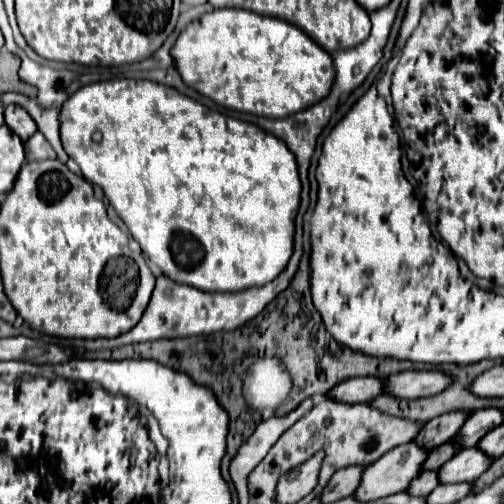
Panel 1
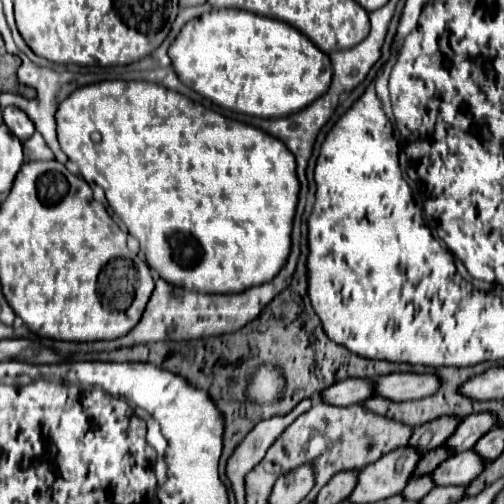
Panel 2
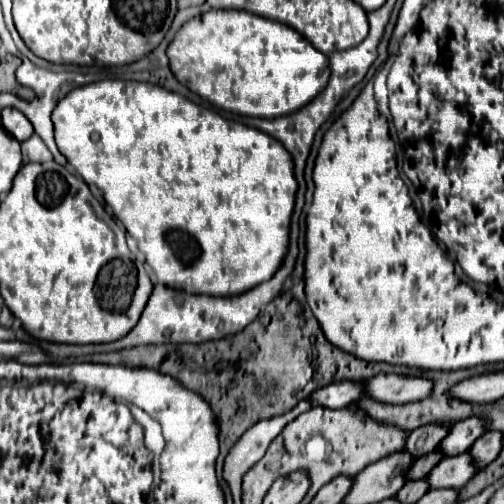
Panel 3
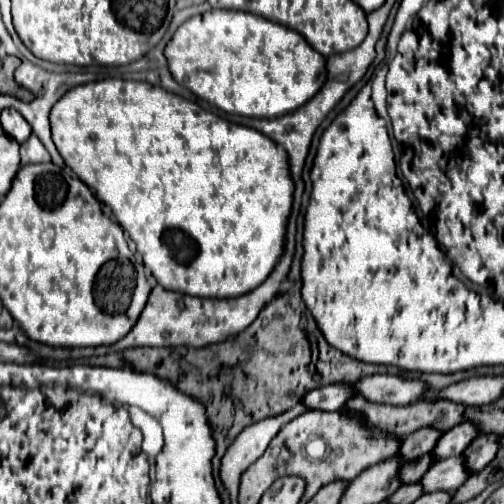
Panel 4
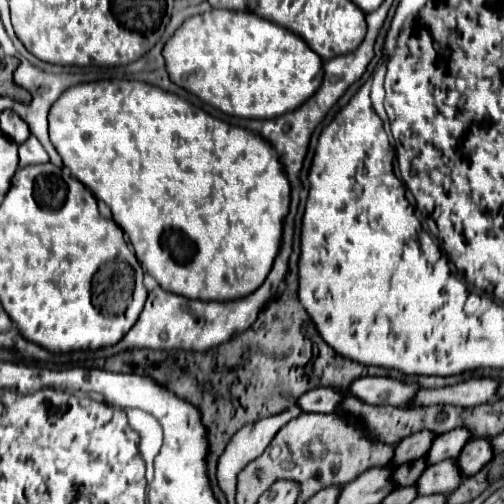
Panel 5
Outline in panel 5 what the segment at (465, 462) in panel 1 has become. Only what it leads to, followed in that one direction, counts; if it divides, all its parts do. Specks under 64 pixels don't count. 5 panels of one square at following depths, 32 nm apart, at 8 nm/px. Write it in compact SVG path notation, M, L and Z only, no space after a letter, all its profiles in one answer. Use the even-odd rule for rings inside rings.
M444 460L440 464L432 464L424 470L424 474L420 476L420 480L416 482L418 488L418 496L426 496L426 494L450 494L454 492L460 482L464 480L464 474L460 472L458 460Z

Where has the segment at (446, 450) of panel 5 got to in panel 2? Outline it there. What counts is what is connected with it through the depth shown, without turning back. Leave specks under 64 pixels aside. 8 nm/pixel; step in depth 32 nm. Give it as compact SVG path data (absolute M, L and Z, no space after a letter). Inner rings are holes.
M478 412L478 414L466 416L460 422L460 426L456 428L454 436L450 436L446 444L452 452L470 450L494 426L496 426L496 416L488 416L488 412Z

